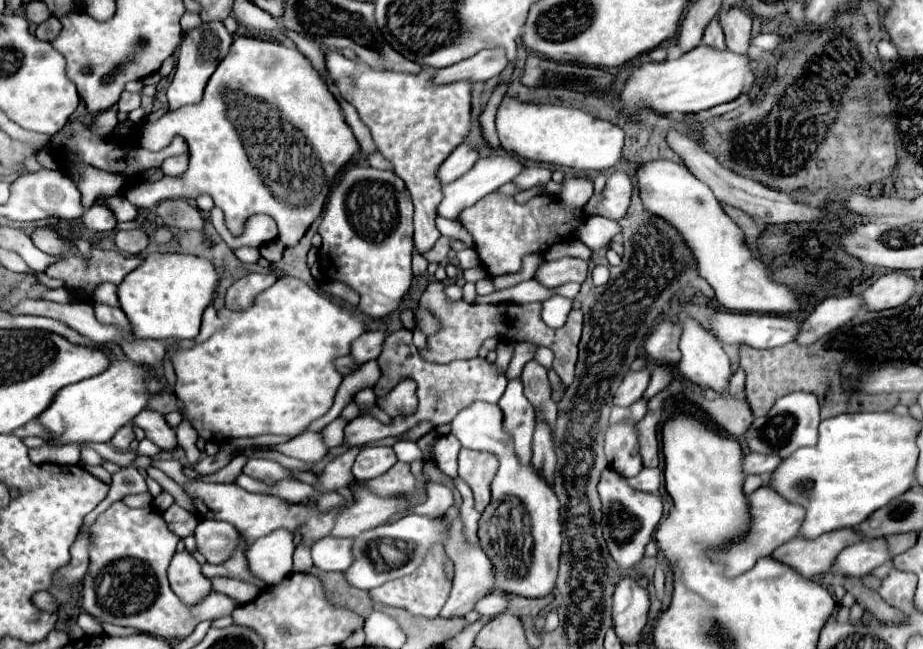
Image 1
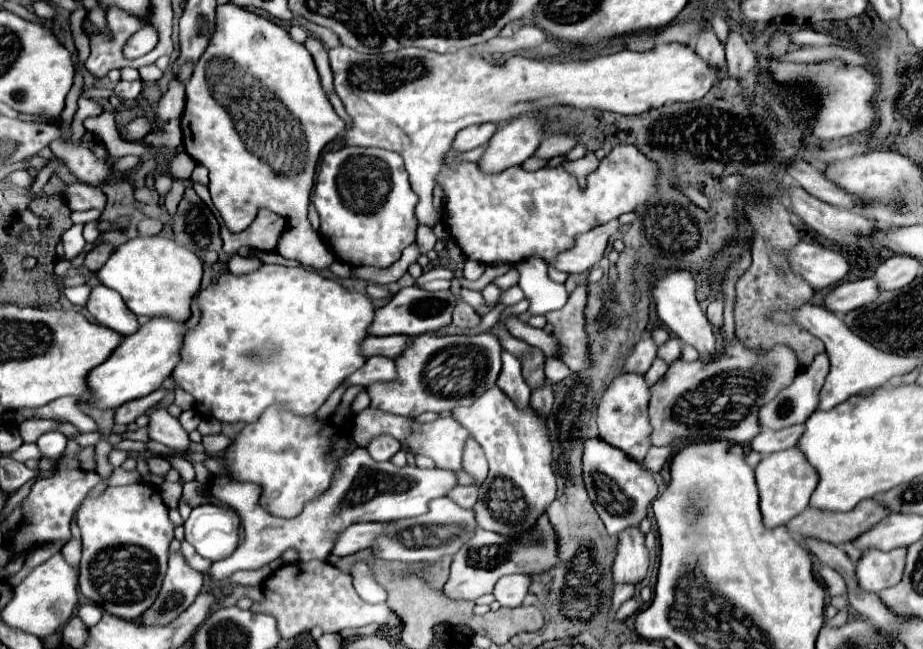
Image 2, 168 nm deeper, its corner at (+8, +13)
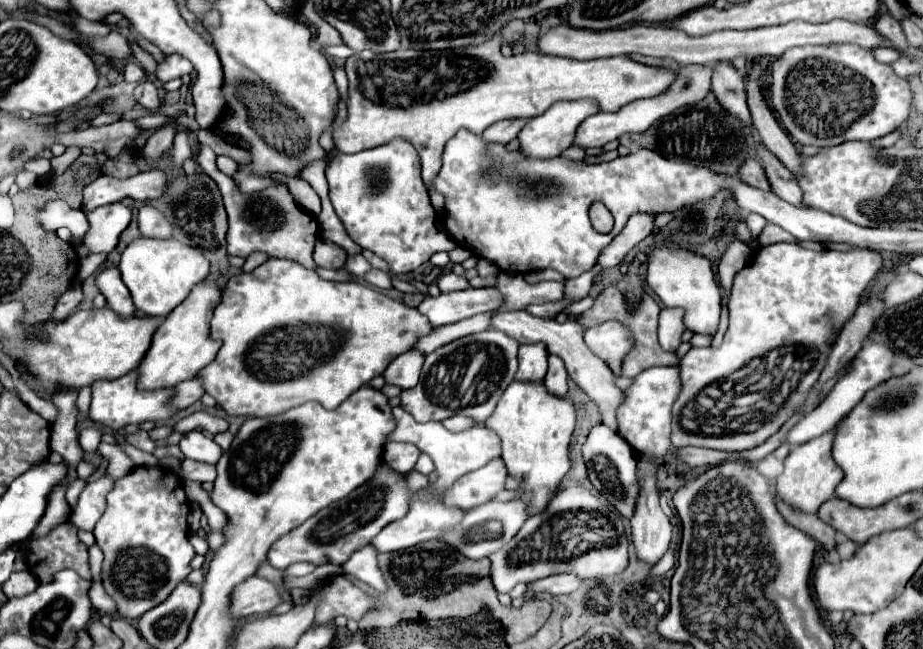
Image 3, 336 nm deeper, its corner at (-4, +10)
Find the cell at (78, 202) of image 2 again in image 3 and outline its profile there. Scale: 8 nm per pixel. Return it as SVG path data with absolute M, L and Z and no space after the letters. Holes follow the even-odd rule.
M122 203L102 205L88 215L88 221L90 221L90 231L84 237L84 245L92 253L100 251L110 253L116 247L120 233L130 223L130 209Z

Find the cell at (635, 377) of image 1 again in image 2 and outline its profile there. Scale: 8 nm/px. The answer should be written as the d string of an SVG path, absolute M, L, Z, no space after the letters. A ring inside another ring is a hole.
M646 330L646 332L644 332L644 338L636 344L634 352L632 352L630 358L626 360L624 370L626 370L626 372L646 374L646 370L648 370L650 364L652 364L652 360L656 358L656 352L658 352L658 346L656 346L654 340L652 340L652 332Z

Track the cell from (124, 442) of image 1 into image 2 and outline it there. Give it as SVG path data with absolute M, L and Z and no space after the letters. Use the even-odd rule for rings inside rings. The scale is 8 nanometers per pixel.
M160 388L160 390L148 394L148 396L144 396L144 398L140 398L140 400L126 402L124 406L120 406L120 408L116 410L116 424L130 424L130 422L134 422L140 414L146 414L152 406L156 406L166 394L168 394L168 390Z

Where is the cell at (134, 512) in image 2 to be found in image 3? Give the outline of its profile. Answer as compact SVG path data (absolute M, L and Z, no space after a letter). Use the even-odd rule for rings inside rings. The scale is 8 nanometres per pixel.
M136 467L126 477L118 479L114 489L106 495L106 511L94 527L94 537L104 553L102 583L106 593L116 603L116 613L124 619L138 619L152 607L166 601L172 589L192 571L190 561L196 555L188 543L186 515L190 511L182 481L166 467Z

